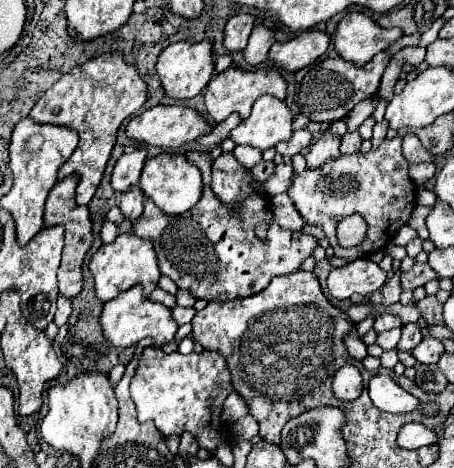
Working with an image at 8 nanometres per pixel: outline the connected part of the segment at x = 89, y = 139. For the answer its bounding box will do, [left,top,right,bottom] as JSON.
[30,54,146,206]

